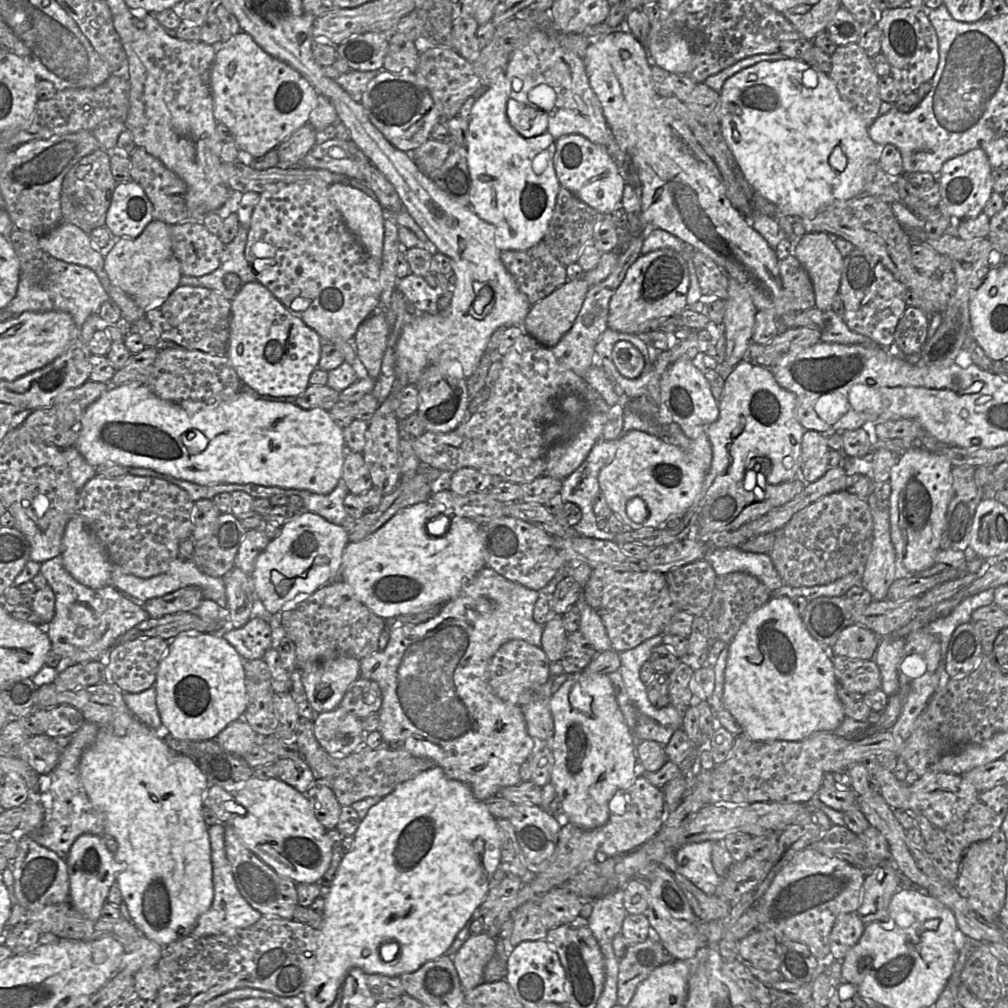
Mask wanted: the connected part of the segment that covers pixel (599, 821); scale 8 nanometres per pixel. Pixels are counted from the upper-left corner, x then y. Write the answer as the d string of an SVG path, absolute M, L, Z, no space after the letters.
M571 674L551 696L549 708L554 722L554 734L550 740L554 759L550 782L560 801L562 820L584 830L601 827L609 819L609 802L614 794L619 789L629 788L639 774L635 739L617 704L612 682L606 674Z

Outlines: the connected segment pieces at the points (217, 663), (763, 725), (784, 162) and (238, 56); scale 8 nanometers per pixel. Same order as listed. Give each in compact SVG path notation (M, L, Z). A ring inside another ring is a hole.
M187 631L179 634L176 636L174 639L172 639L169 642L169 648L165 656L163 657L162 661L159 664L159 668L157 671L157 676L156 676L156 681L155 681L155 690L156 690L156 705L157 709L163 724L164 731L166 733L169 733L172 735L174 738L180 739L180 740L215 740L217 735L224 729L226 728L231 722L237 720L237 719L243 719L243 713L245 712L247 708L247 691L246 691L246 685L245 685L245 671L244 671L244 661L249 661L249 660L243 660L243 658L238 654L238 652L235 650L235 648L227 642L221 635L217 635L215 633L201 633L199 631Z
M787 597L771 598L752 613L728 645L724 706L753 741L801 741L819 731L834 732L846 718L837 687L832 655L810 635Z
M803 60L761 61L729 77L719 93L718 115L723 137L744 177L755 190L775 205L781 214L802 218L814 215L834 202L848 200L863 194L866 184L866 169L870 164L879 162L881 146L870 138L868 126L864 120L855 108L840 95L834 81L827 74Z
M238 33L225 45L216 52L210 75L214 117L233 133L241 151L261 157L307 124L318 94L298 71L265 52L248 33Z

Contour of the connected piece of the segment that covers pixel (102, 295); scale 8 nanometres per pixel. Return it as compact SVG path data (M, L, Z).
M49 256L49 276L42 283L37 283L31 279L27 279L22 276L20 269L20 280L17 287L17 292L13 300L1 311L8 311L13 313L15 316L25 312L47 312L47 311L60 311L68 313L76 326L80 329L87 318L93 314L98 314L101 305L109 300L110 297L103 288L96 273L88 267L64 262L53 256Z

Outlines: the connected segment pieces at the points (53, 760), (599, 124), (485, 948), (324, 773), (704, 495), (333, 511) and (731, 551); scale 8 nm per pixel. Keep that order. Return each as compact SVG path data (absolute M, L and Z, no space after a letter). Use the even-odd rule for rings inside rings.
M47 734L31 736L20 748L18 757L38 774L48 775L57 765L62 751Z
M534 31L526 43L512 53L505 74L508 83L506 113L518 134L532 138L547 131L554 139L568 134L582 135L593 143L603 145L626 183L637 187L636 171L607 125L582 58L560 46L544 31Z
M484 932L470 936L452 957L462 988L468 992L484 983L484 969L496 951L496 940Z
M301 716L294 733L296 742L303 752L304 760L316 777L322 779L333 790L341 806L351 806L354 802L368 797L384 797L399 784L435 765L429 758L412 756L406 751L388 747L371 749L363 745L349 755L333 756L325 751L317 741L313 721Z
M748 361L740 362L733 372L724 379L724 391L719 401L719 417L707 427L707 436L712 448L712 463L706 473L701 492L693 505L684 513L683 520L674 529L657 528L633 530L627 526L627 530L616 534L613 540L619 546L625 543L643 544L656 548L678 542L687 538L693 525L699 519L699 514L706 505L707 500L718 492L738 485L740 482L760 482L764 476L765 482L770 485L791 481L800 474L802 437L806 429L796 417L797 398L792 392L782 388L776 381L769 368L752 364ZM767 460L768 468L764 473L755 476L751 472L751 462Z
M341 478L329 494L322 495L308 490L298 490L295 495L303 499L306 511L318 514L333 524L342 525L348 516L344 508L344 499L349 493L345 481Z
M740 548L709 549L704 556L718 577L745 572L757 578L771 592L784 585L769 554L750 553Z

